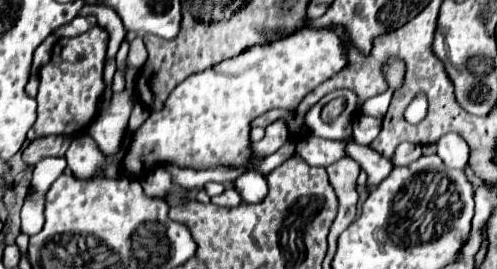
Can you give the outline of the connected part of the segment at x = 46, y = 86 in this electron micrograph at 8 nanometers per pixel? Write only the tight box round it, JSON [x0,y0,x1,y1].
[27,27,109,139]

